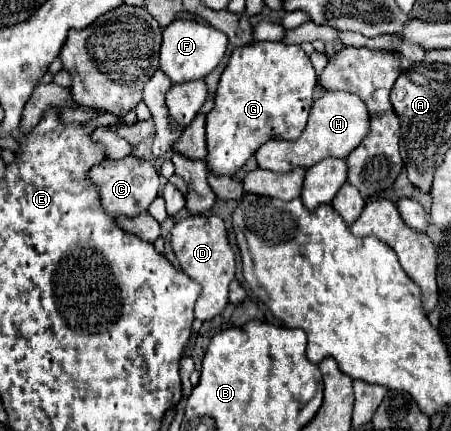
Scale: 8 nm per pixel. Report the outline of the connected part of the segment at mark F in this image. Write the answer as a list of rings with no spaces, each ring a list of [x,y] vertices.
[[[177,19],[163,31],[159,69],[171,79],[171,83],[185,83],[205,79],[223,59],[227,49],[227,35],[211,25],[203,25],[191,19]]]

